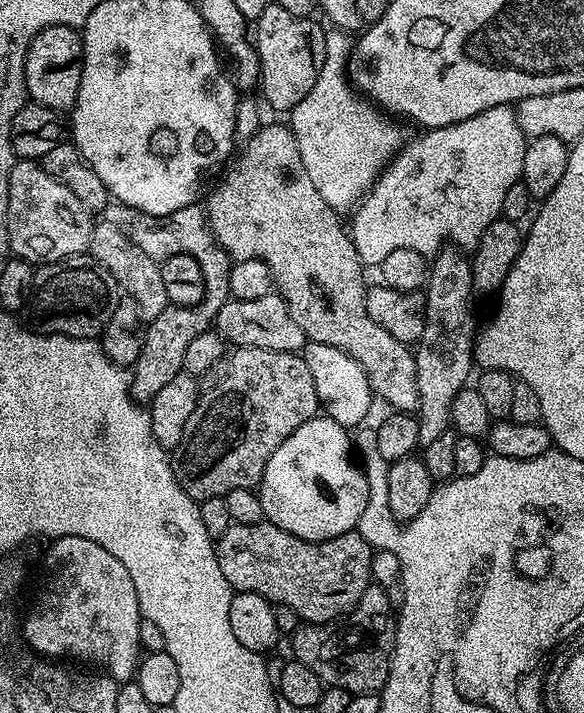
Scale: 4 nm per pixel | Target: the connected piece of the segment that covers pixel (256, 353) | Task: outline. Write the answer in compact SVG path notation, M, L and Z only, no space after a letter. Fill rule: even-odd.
M237 348L231 353L231 356L227 361L227 364L229 363L228 373L209 392L207 389L201 395L199 402L194 406L194 414L190 414L190 422L186 422L186 431L182 434L182 442L178 442L178 446L171 449L170 452L170 463L172 472L176 475L176 482L182 486L182 490L186 490L186 494L190 494L192 499L197 502L215 496L224 497L230 490L238 490L239 488L255 489L266 470L266 462L270 462L270 454L274 454L274 450L278 450L278 446L282 446L282 442L286 442L286 438L290 438L290 434L294 434L294 430L298 430L298 426L302 426L302 422L306 422L317 415L318 409L321 407L318 394L314 390L314 378L310 378L310 369L306 367L303 355L294 352Z

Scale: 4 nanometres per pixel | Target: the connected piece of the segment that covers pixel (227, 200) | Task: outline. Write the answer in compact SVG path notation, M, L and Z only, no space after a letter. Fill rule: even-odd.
M287 123L268 124L256 129L255 134L243 145L244 149L235 157L234 163L223 173L224 181L217 186L212 192L212 197L206 203L206 215L208 225L214 234L216 243L220 244L228 252L229 257L233 261L245 260L246 258L258 258L262 262L266 262L266 266L270 266L270 274L275 291L288 303L290 314L294 318L294 322L298 322L298 326L304 331L305 337L313 344L325 344L326 346L334 346L338 350L342 350L346 354L350 354L350 358L354 358L354 362L358 362L364 367L364 373L368 375L368 383L372 386L372 391L377 397L380 396L389 404L389 409L397 412L407 412L409 414L417 411L420 395L418 394L418 382L416 381L416 357L413 349L409 345L398 342L398 338L393 338L391 334L386 334L386 330L382 330L382 326L378 326L378 322L374 322L374 318L370 318L370 314L366 310L366 302L364 301L364 293L366 291L366 283L364 284L365 265L360 263L360 255L354 246L349 229L340 225L341 218L338 212L331 208L326 201L322 200L322 195L314 188L310 177L306 174L306 167L302 164L301 155L298 152L298 142Z

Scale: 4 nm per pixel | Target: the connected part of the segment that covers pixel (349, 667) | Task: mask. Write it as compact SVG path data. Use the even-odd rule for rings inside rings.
M369 586L362 594L358 606L347 616L331 624L301 623L290 638L291 655L302 661L327 687L341 687L351 694L379 693L388 680L388 667L392 665L392 648L396 645L396 616L394 600L379 586Z

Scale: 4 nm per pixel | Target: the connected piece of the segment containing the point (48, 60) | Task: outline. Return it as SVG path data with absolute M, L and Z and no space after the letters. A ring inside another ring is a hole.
M61 24L43 28L30 42L24 59L24 90L27 99L55 112L67 113L76 104L83 65L84 38L77 29Z

